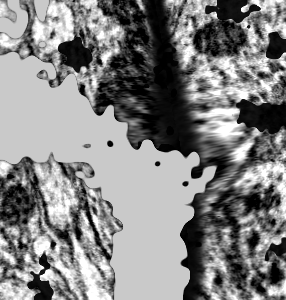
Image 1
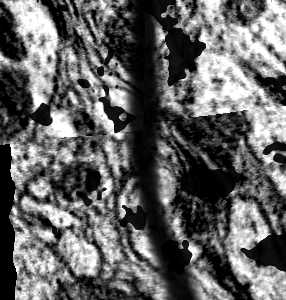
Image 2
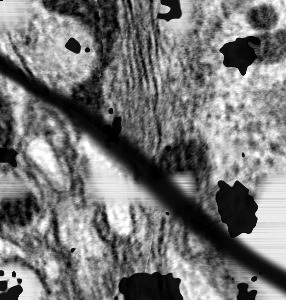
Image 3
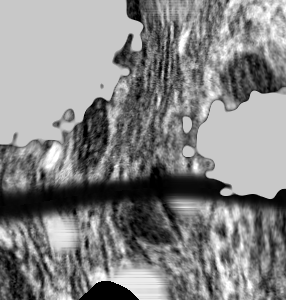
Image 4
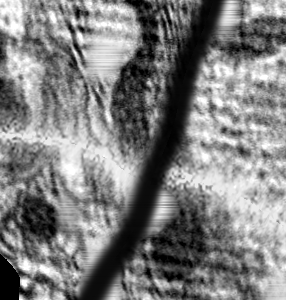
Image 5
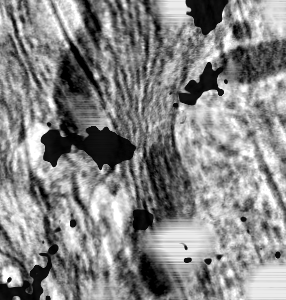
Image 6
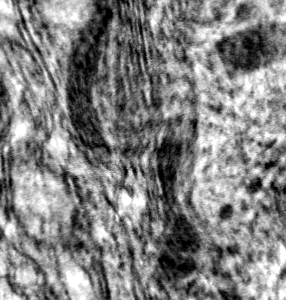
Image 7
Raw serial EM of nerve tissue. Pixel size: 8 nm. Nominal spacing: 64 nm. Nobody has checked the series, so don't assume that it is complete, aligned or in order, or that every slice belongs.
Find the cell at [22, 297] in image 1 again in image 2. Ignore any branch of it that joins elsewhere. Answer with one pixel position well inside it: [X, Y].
[83, 258]

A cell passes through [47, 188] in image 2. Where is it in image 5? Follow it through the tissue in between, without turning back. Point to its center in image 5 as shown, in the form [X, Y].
[13, 237]

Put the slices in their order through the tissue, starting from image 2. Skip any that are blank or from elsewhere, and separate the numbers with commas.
2, 3, 5, 6, 7, 4, 1

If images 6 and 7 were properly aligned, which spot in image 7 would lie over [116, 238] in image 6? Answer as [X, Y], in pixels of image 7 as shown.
[137, 226]

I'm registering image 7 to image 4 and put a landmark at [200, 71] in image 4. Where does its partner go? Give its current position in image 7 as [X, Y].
[181, 50]

